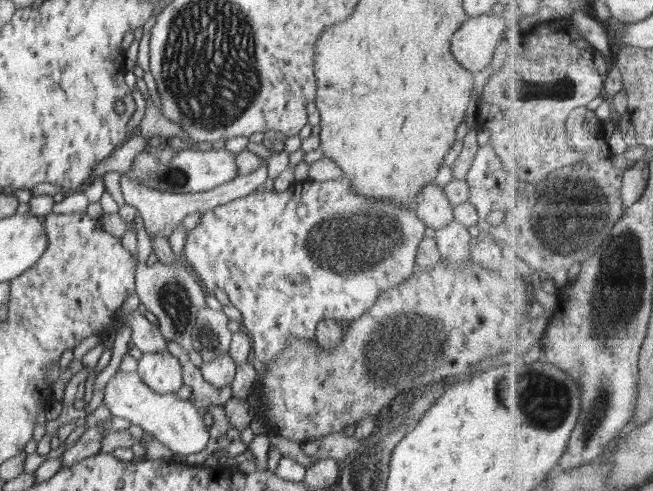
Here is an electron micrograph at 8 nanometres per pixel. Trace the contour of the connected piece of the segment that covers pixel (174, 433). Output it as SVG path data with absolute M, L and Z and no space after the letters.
M118 370L106 384L104 405L108 406L112 416L129 420L131 424L141 426L148 434L152 434L168 450L172 450L177 458L202 452L207 447L210 431L207 420L198 413L198 408L191 400L182 400L176 393L158 394L146 386L136 372Z

